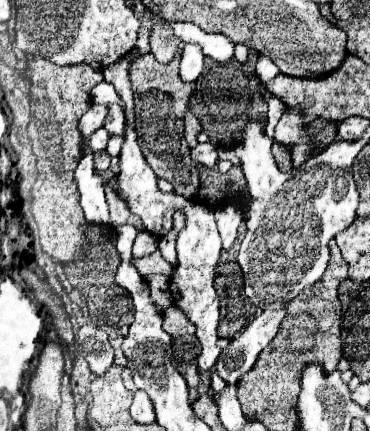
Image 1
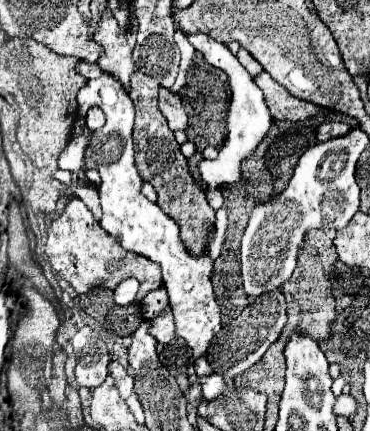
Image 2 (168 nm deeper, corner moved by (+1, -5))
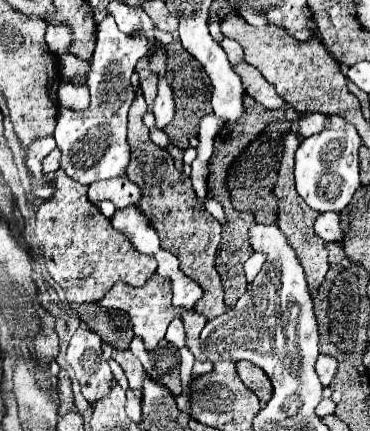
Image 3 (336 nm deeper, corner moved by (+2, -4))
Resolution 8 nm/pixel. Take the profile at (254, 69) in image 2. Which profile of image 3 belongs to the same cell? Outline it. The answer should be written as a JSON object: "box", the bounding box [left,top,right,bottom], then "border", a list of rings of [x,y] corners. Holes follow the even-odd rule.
{"box":[220,38,244,64],"border":[[[222,38],[220,46],[222,46],[222,50],[226,50],[226,56],[228,56],[230,64],[238,64],[238,62],[244,60],[242,48],[240,48],[238,42],[234,42],[234,40],[230,40],[230,38]]]}

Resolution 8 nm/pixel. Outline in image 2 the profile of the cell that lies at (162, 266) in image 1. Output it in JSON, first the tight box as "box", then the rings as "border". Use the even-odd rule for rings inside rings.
{"box":[45,199,161,299],"border":[[[71,199],[67,209],[57,219],[51,221],[51,225],[47,227],[45,253],[55,273],[61,279],[65,279],[79,295],[87,293],[93,287],[115,289],[123,279],[129,277],[135,277],[141,283],[139,299],[143,299],[149,291],[161,285],[159,265],[155,265],[147,257],[139,257],[135,253],[123,251],[121,245],[117,245],[115,239],[94,219],[81,199]]]}

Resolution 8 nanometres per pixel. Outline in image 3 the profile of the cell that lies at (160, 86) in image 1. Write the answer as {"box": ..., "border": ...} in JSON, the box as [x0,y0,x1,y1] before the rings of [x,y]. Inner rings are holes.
{"box":[126,92,226,320],"border":[[[138,92],[132,102],[132,108],[128,112],[128,128],[126,128],[128,130],[128,146],[132,150],[130,152],[132,158],[126,168],[126,176],[142,192],[136,208],[150,216],[150,224],[154,224],[154,230],[158,232],[162,248],[166,248],[168,252],[172,252],[180,260],[182,272],[186,276],[194,278],[202,286],[204,296],[202,296],[202,300],[198,300],[198,304],[194,304],[194,308],[200,310],[206,316],[206,320],[214,320],[216,316],[226,312],[224,288],[222,288],[220,276],[214,268],[216,248],[218,248],[220,232],[222,232],[220,222],[216,218],[212,218],[206,212],[206,208],[196,200],[196,194],[190,186],[188,176],[184,176],[184,172],[180,172],[174,166],[172,156],[148,138],[148,128],[142,122],[142,116],[146,110],[148,110],[146,100],[142,98],[142,92]]]}

